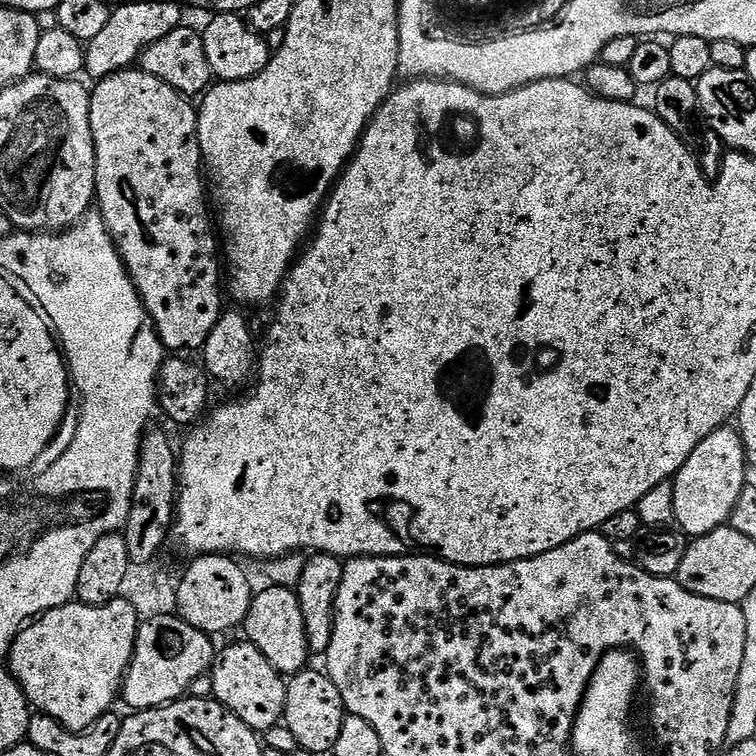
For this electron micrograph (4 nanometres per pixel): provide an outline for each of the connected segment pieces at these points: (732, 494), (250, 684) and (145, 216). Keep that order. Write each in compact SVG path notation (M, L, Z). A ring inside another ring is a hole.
M725 426L714 430L686 458L686 462L674 477L675 523L685 537L695 538L725 527L731 521L734 502L746 487L744 480L744 443L735 427Z
M241 642L230 645L225 652L223 649L210 669L211 680L211 695L239 720L246 722L246 726L250 726L253 732L269 732L275 724L283 721L288 689L285 677L277 668L270 666L268 659L254 645Z
M142 70L115 72L107 76L105 80L99 81L95 87L96 89L93 87L90 92L92 98L90 102L90 130L96 147L95 203L98 205L98 214L104 220L104 225L107 226L108 232L112 235L112 240L116 244L118 251L120 251L120 257L134 282L134 286L140 291L140 300L144 303L148 317L156 325L156 333L164 344L165 349L172 354L199 353L203 349L206 338L210 338L210 330L214 330L222 311L222 305L220 305L222 256L218 251L218 236L214 231L213 217L212 220L208 217L209 201L206 199L206 180L202 175L198 122L196 121L197 109L194 107L193 101L178 90L174 90L174 86L166 86L166 82L162 82L162 78L154 78L154 74L146 74Z

